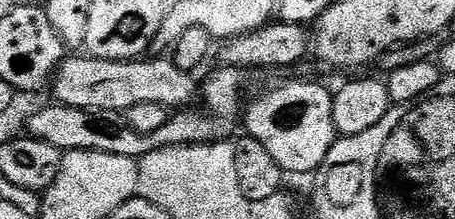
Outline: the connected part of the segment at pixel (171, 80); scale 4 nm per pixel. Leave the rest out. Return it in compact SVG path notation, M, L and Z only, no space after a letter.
M83 56L76 60L64 60L53 77L54 99L67 108L84 108L94 112L113 110L126 114L133 106L153 102L165 106L168 110L179 110L190 105L187 103L194 94L196 97L197 82L195 84L193 80L194 75L178 68L174 59L97 60Z

